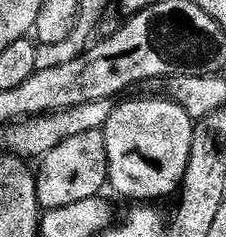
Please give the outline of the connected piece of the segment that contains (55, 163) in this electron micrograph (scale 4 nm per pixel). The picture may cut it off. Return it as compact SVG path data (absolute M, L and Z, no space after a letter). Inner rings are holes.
M102 130L81 132L81 136L69 136L57 148L53 148L37 162L35 183L39 205L44 211L65 208L79 200L97 197L104 193L108 185L107 149Z

